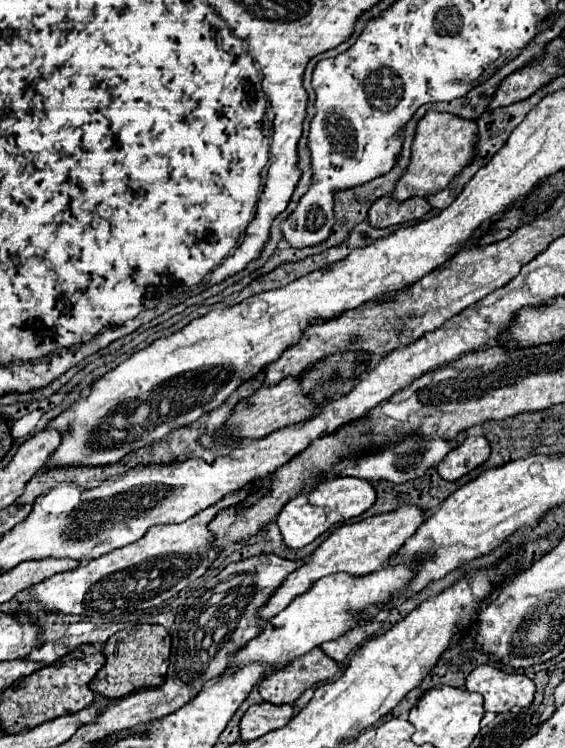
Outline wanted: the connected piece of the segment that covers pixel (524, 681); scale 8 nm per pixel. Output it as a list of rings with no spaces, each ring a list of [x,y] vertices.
[[[481,664],[467,676],[467,690],[479,692],[485,698],[485,710],[507,712],[513,706],[527,708],[533,702],[535,684],[525,674],[503,672],[493,664]]]

